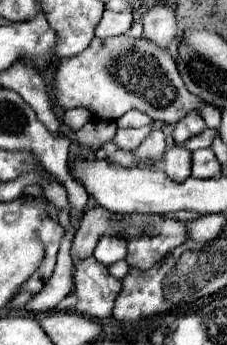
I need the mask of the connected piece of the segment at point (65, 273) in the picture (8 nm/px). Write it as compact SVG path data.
M64 231L64 237L60 241L60 251L58 251L58 263L56 263L56 269L50 277L50 281L46 283L46 287L36 293L28 303L26 303L26 311L30 313L38 313L38 311L48 311L52 307L56 307L66 295L70 295L72 291L72 269L74 269L74 263L72 263L72 257L70 257L70 247L72 247L72 241L74 241L74 235Z

